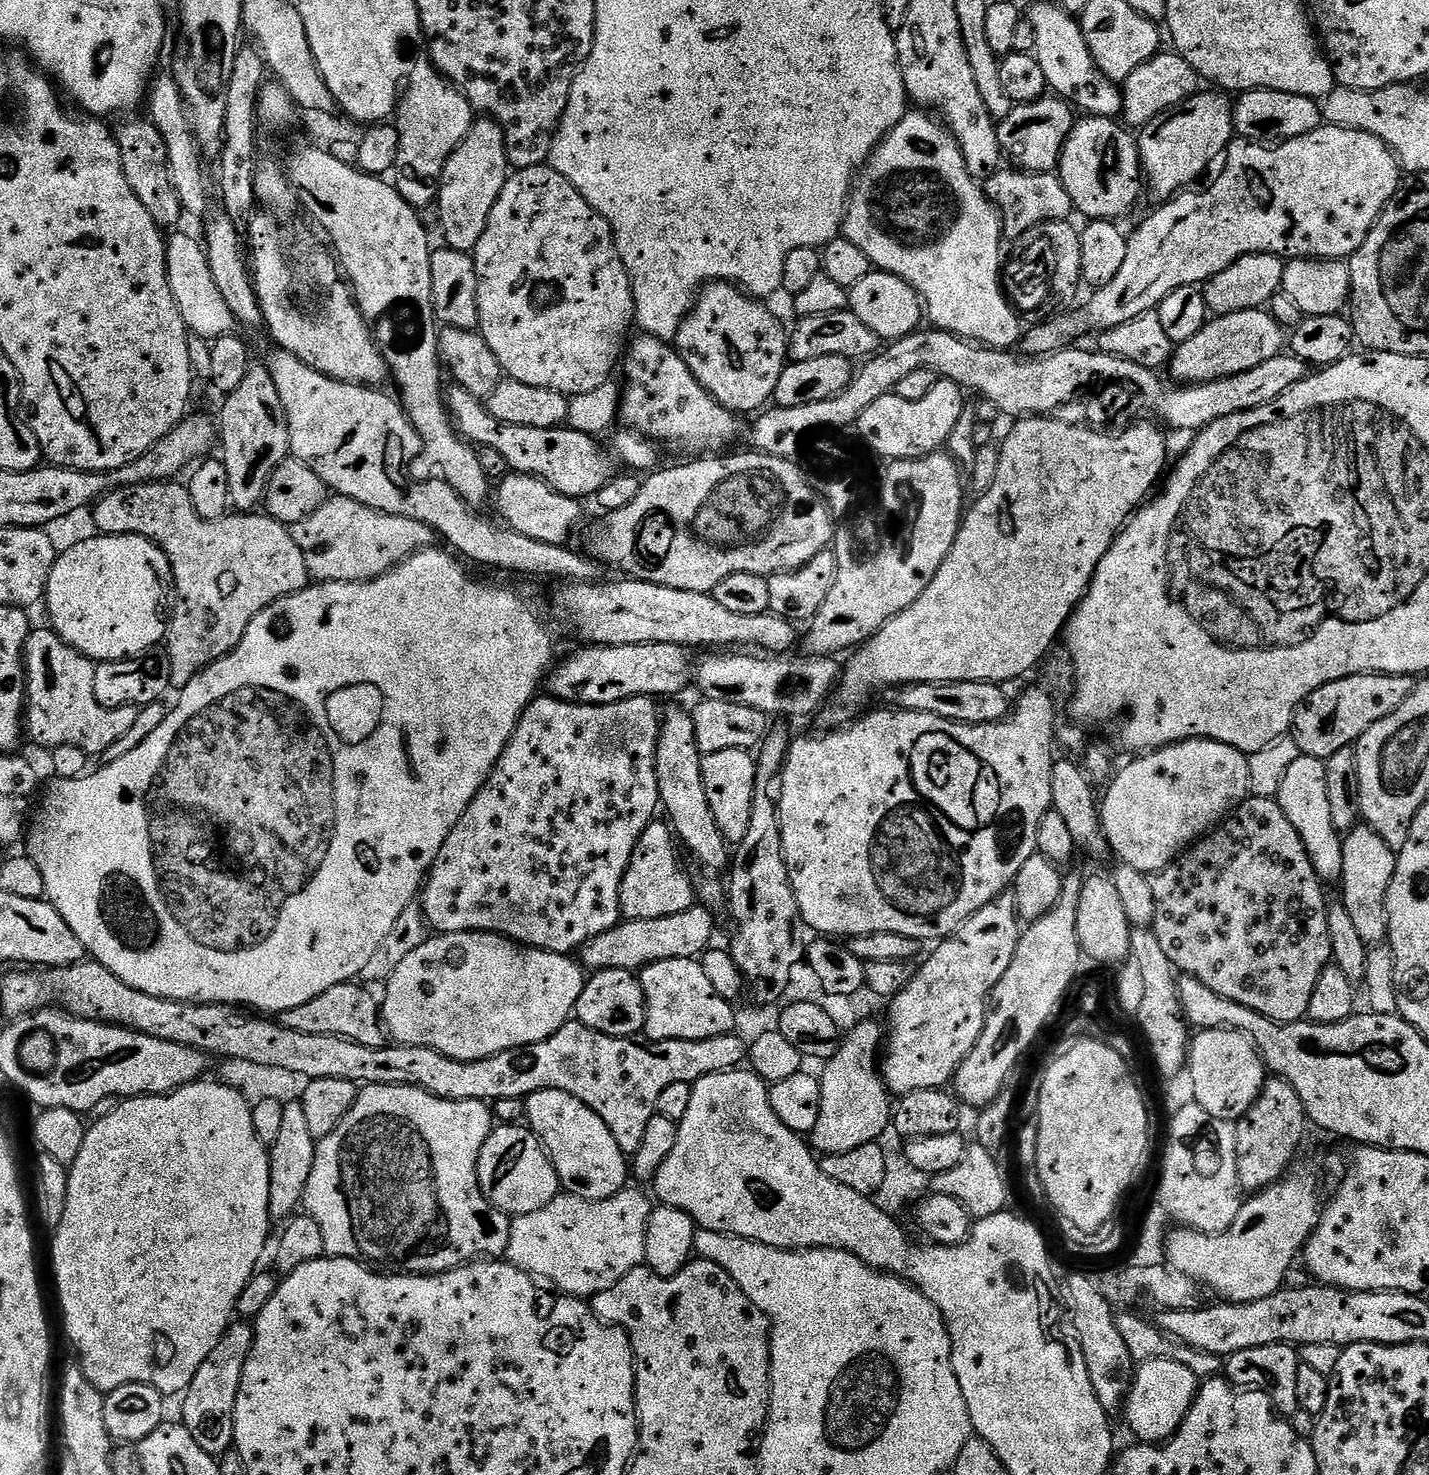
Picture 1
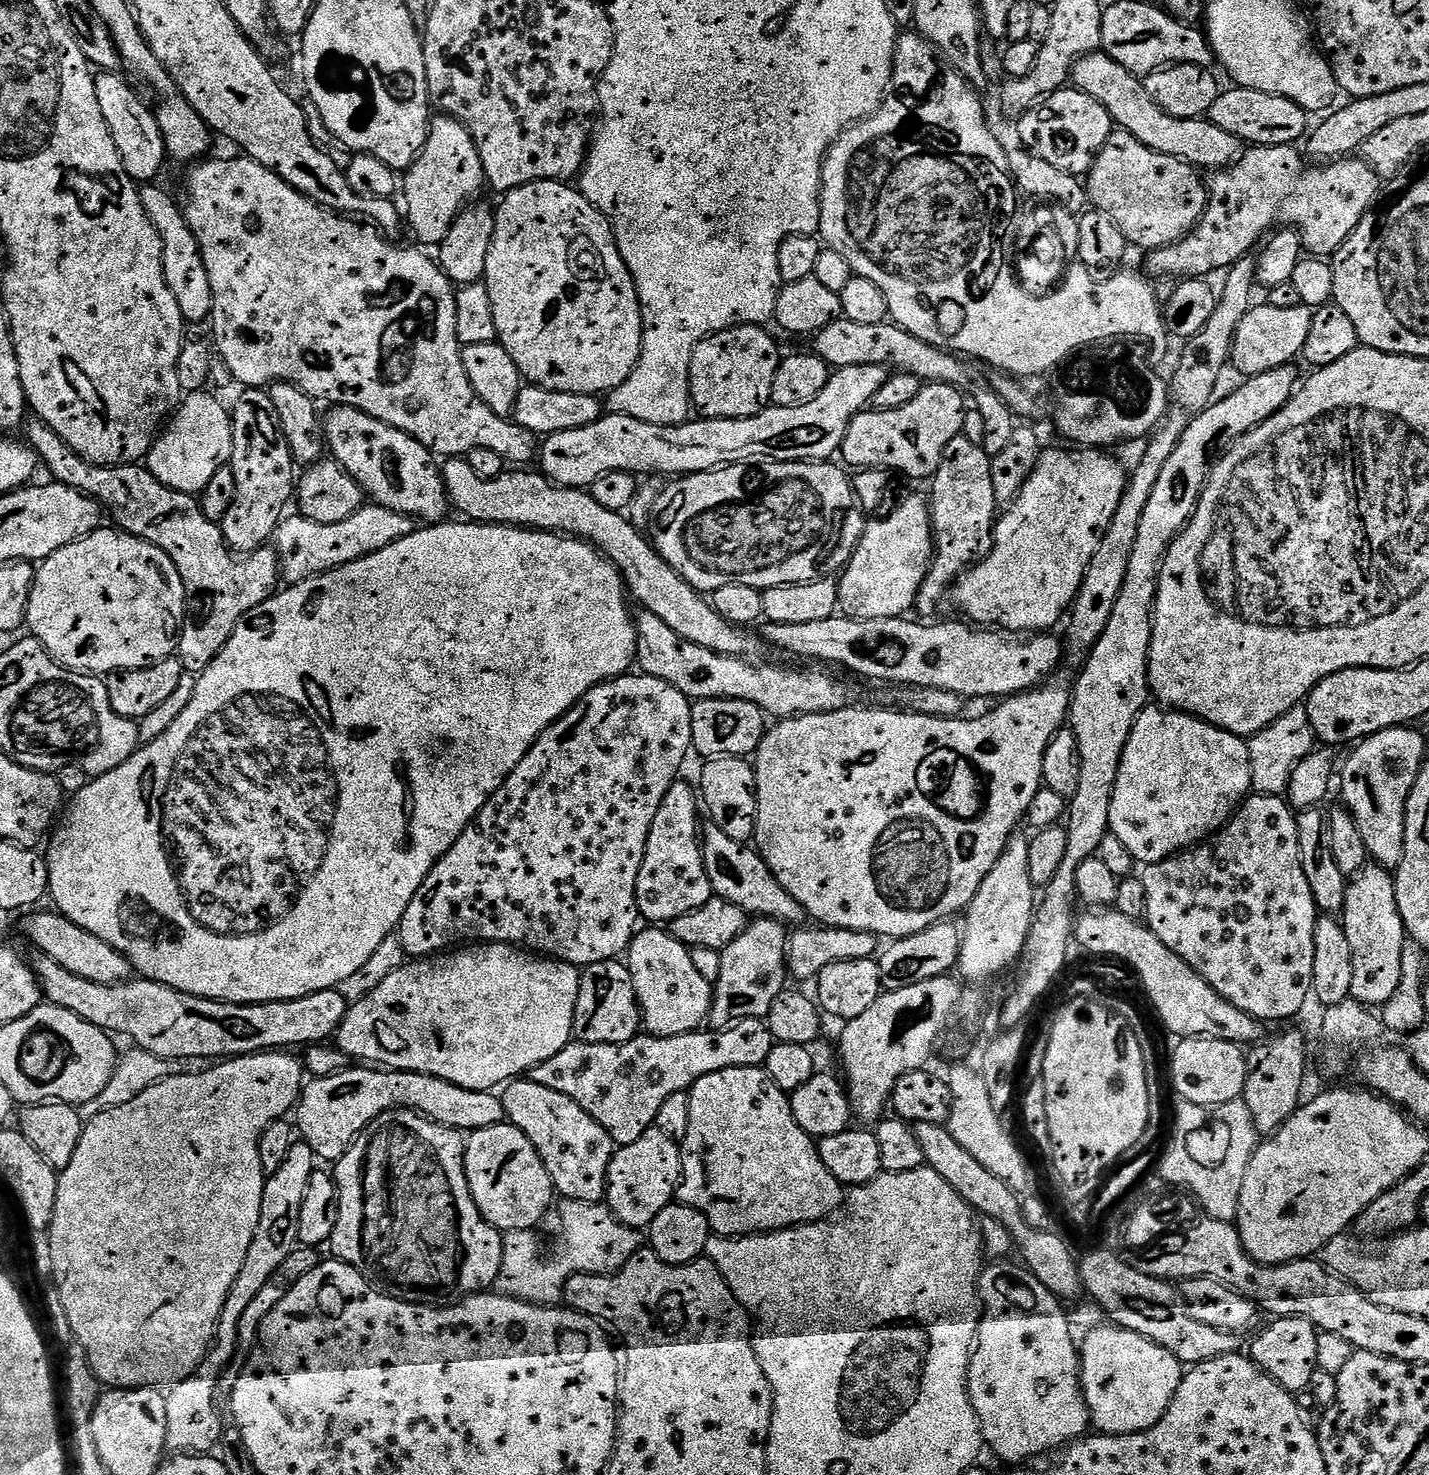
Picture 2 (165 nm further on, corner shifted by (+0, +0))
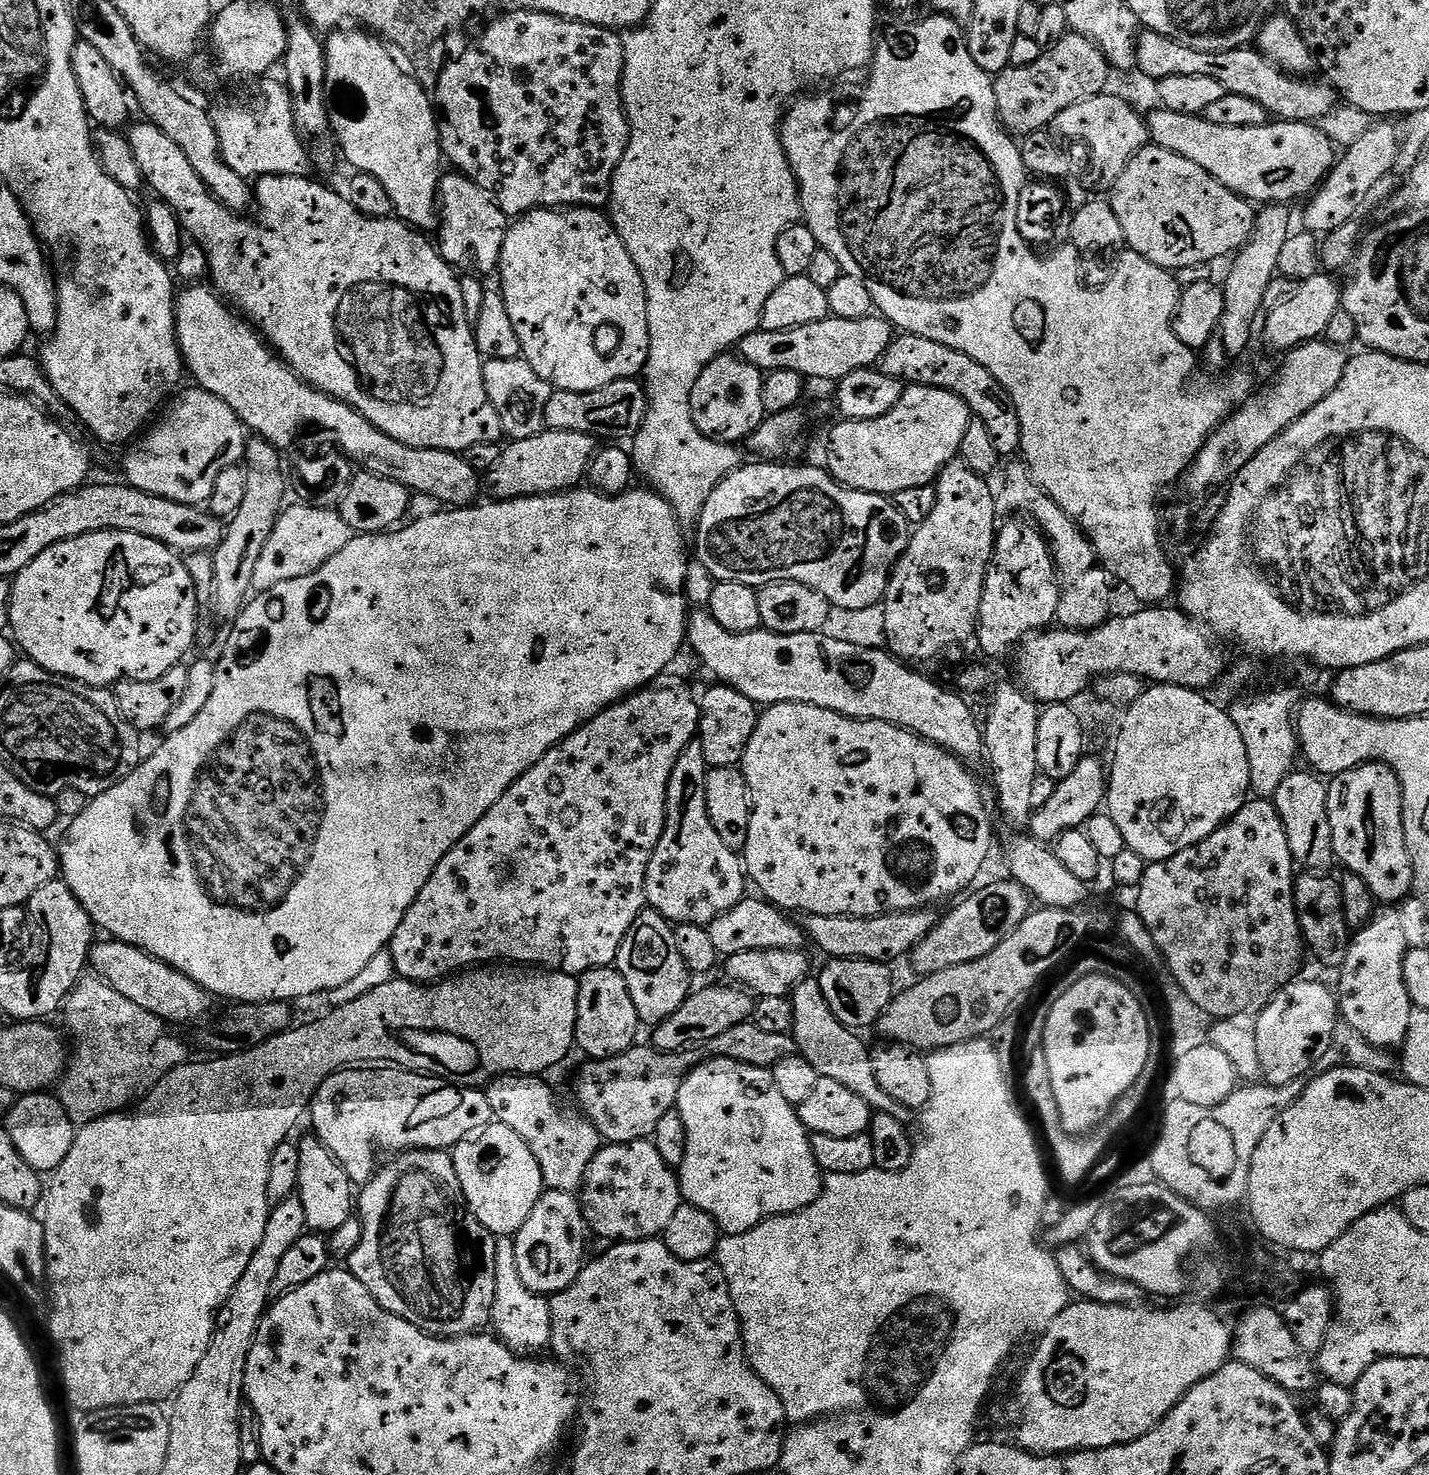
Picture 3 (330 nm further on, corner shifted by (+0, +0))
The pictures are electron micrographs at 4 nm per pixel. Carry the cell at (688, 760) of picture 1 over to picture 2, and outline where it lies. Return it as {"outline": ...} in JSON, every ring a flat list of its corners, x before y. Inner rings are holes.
{"outline":[[711,822,702,828,702,847,704,849,704,865,710,878,713,893,726,902,734,902,743,912,752,918,778,920,785,926,800,926,805,923,804,907,780,885,778,878,766,866,755,847,734,842,734,838,726,838,723,830,718,830]]}

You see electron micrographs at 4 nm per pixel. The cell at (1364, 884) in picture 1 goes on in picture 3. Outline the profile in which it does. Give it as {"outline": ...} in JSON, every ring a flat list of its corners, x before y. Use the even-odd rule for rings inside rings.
{"outline":[[1396,906,1377,907,1376,913,1348,942,1348,953,1338,969,1338,999,1343,1023,1349,1024,1378,1049,1396,1050,1410,1030,1412,1003,1406,994,1404,959,1410,947,1408,924]]}

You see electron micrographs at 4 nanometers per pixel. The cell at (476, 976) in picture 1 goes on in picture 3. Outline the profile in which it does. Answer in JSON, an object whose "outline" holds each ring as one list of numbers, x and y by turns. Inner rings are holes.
{"outline":[[476,966,439,982,397,978,386,982,386,986,378,986,378,990,370,990,370,994,362,994,362,998,354,998,354,1002,346,1006,332,1008,329,1016,313,1024,304,1024,301,1028,299,1025,293,1027,291,1032,270,1038,262,1046,245,1052,224,1054,205,1064,183,1064,135,1106,83,1125,76,1133,74,1146,70,1146,70,1154,66,1154,66,1158,62,1158,62,1166,51,1173,42,1214,50,1304,52,1300,52,1309,48,1312,48,1332,60,1351,60,1376,64,1379,64,1392,69,1402,80,1414,135,1404,159,1405,164,1402,160,1400,167,1401,175,1397,190,1374,198,1370,198,1362,202,1362,202,1354,206,1354,206,1346,210,1346,212,1331,216,1329,216,1314,230,1298,234,1286,238,1286,238,1278,242,1278,246,1266,250,1266,250,1258,254,1258,254,1250,258,1250,262,1234,266,1234,270,1211,266,1194,266,1182,270,1179,270,1158,274,1158,274,1150,278,1150,278,1146,282,1146,291,1137,288,1135,295,1130,296,1123,303,1116,305,1119,312,1099,326,1078,346,1068,368,1065,395,1066,401,1070,439,1076,442,1080,461,1086,484,1086,497,1076,509,1074,544,1074,547,1068,562,1063,568,1051,573,1051,579,985,579,979,575,976,567,976,565,972,537,970,532,966,496,966,491,970]]}

